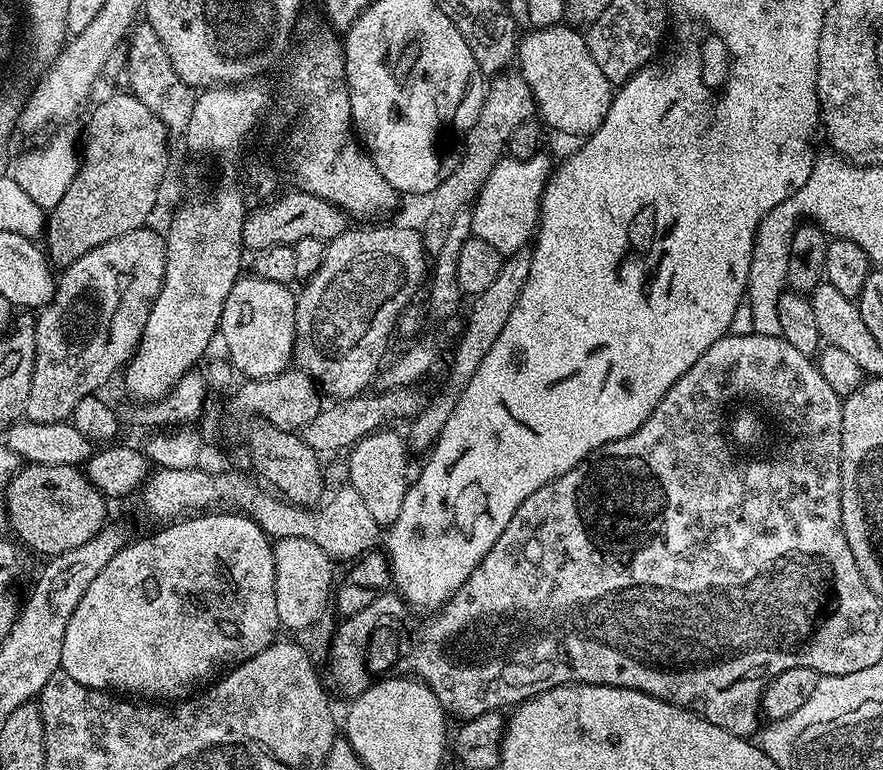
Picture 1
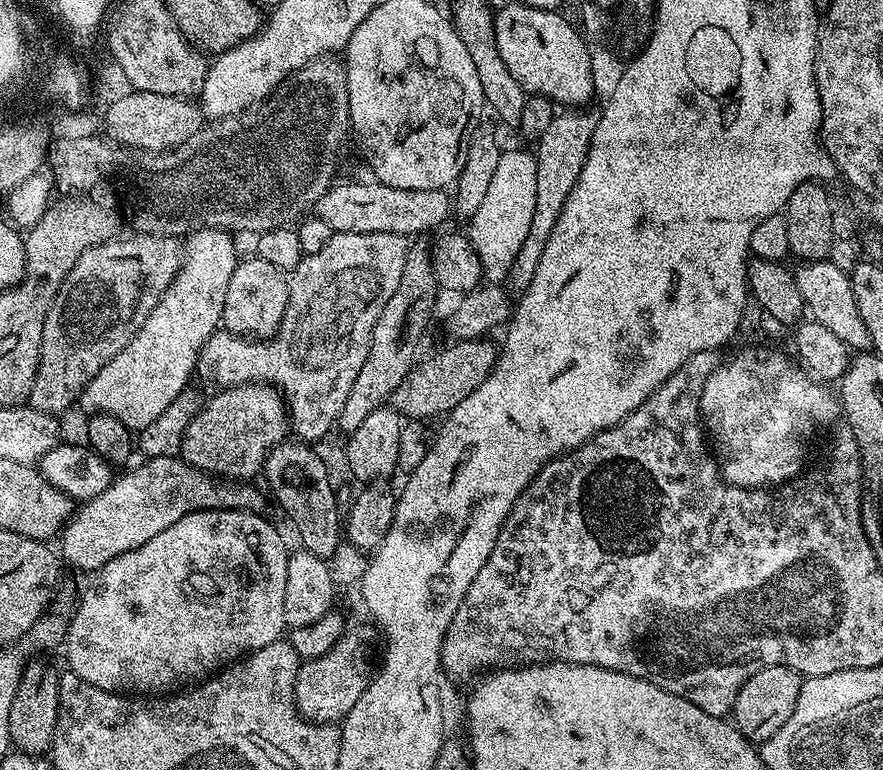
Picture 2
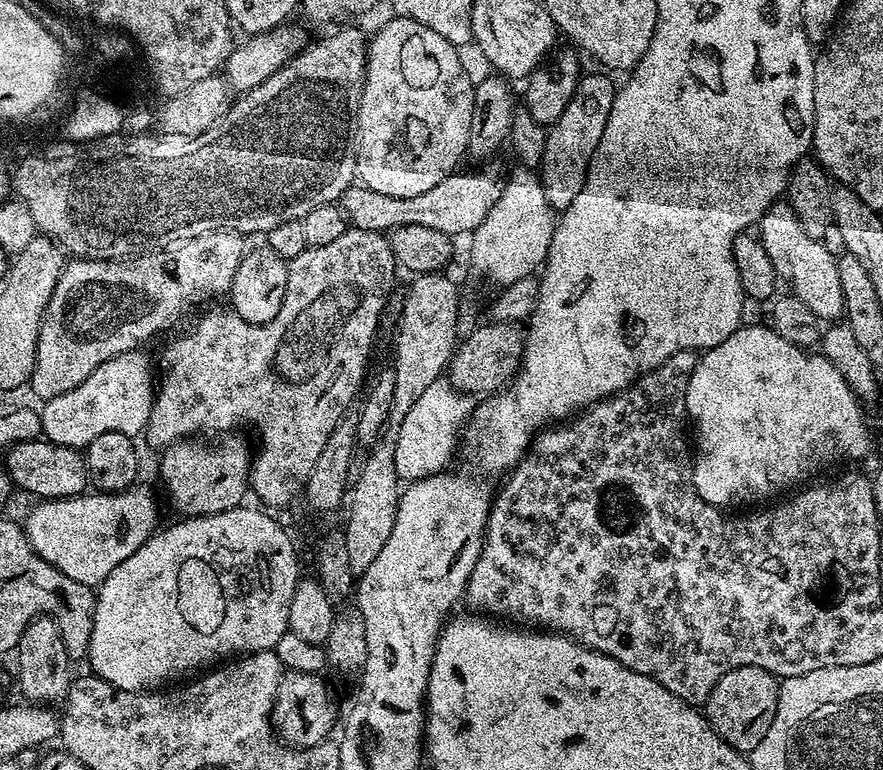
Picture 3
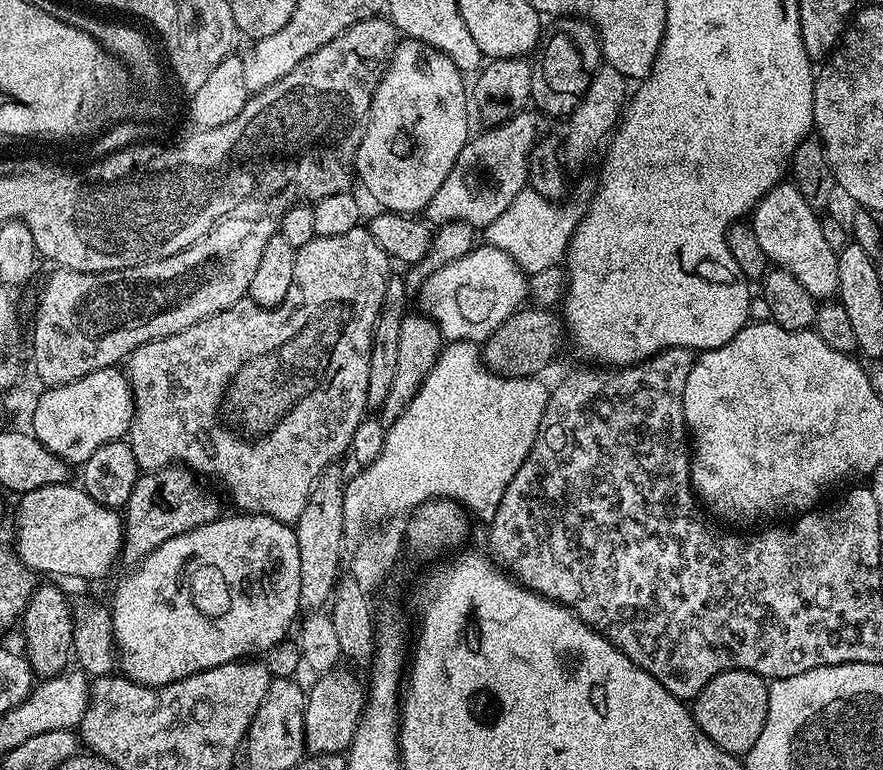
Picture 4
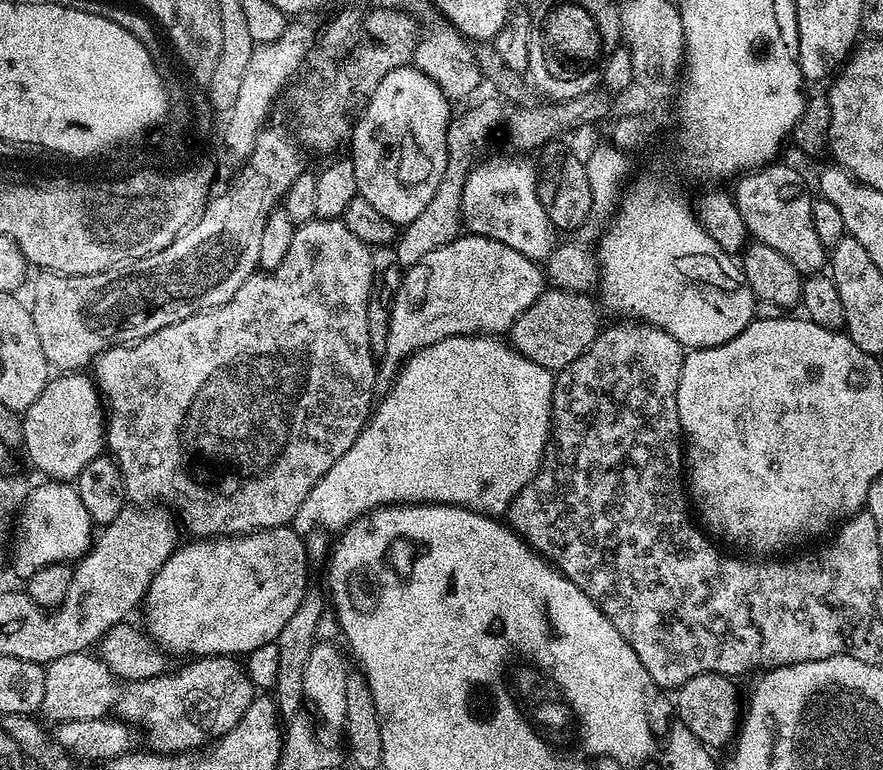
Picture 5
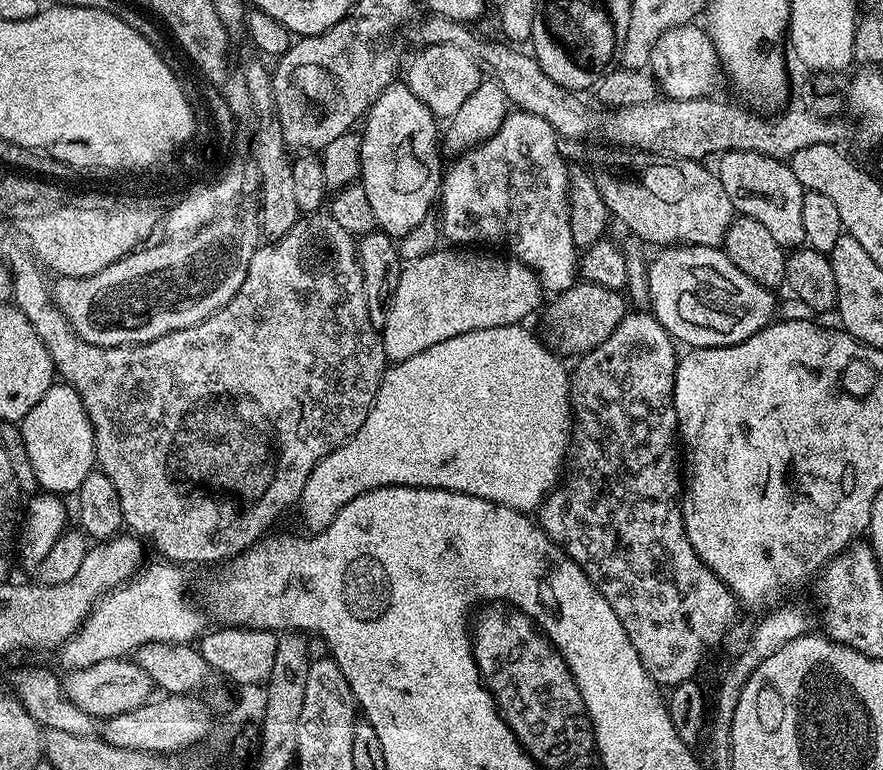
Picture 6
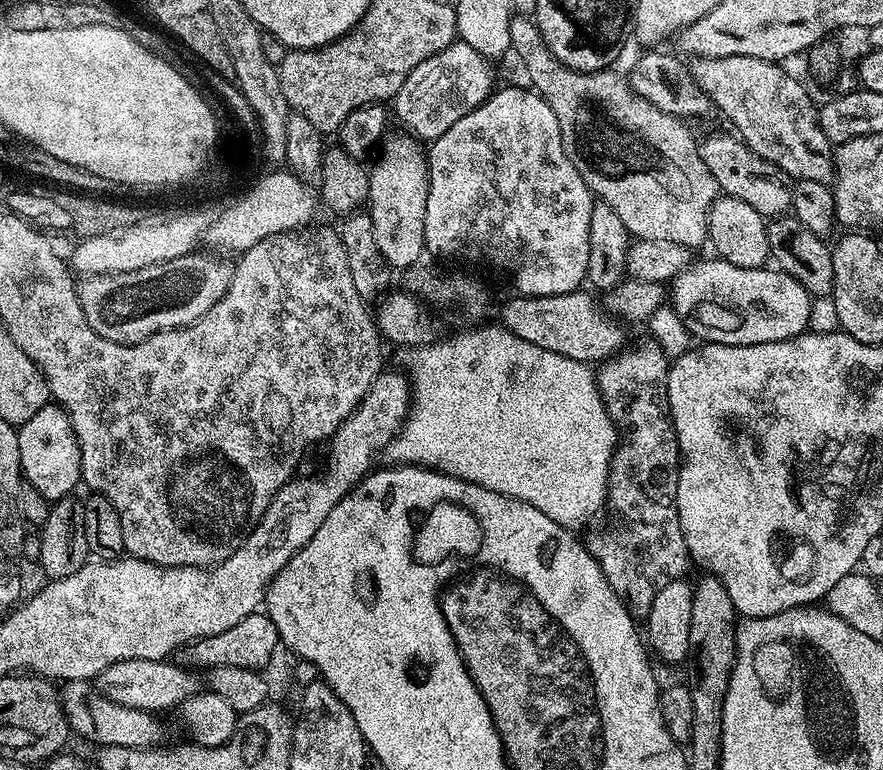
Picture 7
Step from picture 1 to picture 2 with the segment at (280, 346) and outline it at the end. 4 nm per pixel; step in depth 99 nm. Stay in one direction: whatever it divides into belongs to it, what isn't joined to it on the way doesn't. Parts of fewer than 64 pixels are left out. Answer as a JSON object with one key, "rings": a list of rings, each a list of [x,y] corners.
{"rings":[[[259,258],[241,259],[230,278],[224,303],[223,327],[236,336],[267,338],[276,335],[288,305],[288,276]]]}

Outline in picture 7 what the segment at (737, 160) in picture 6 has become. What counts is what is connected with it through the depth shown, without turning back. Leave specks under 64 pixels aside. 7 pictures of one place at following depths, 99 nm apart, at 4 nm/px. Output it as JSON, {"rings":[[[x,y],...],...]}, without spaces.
{"rings":[[[708,136],[699,141],[700,157],[702,162],[706,162],[706,170],[714,174],[717,189],[725,196],[746,202],[746,206],[754,206],[762,217],[783,217],[792,206],[792,177],[774,166],[774,162],[766,162],[766,158],[754,154],[754,150],[747,148],[743,140],[732,136]]]}

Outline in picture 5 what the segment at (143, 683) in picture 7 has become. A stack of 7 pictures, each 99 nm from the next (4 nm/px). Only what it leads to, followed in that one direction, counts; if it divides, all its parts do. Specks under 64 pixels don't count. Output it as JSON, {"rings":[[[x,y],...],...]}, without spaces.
{"rings":[[[66,654],[66,658],[50,662],[44,668],[44,681],[46,694],[42,698],[42,712],[52,722],[103,720],[109,715],[108,710],[111,707],[113,709],[118,702],[118,680],[96,654]]]}

